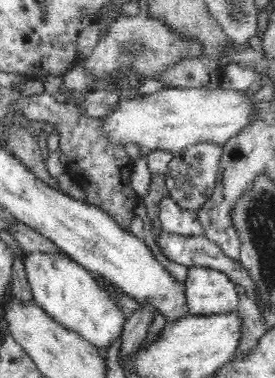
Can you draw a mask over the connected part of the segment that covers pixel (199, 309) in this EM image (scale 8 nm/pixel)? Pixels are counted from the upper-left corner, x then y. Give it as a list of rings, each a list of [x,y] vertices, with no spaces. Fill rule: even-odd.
[[[206,266],[188,267],[185,284],[189,314],[229,314],[237,311],[238,288],[223,271]]]

